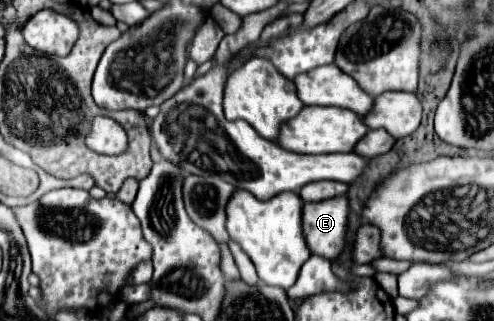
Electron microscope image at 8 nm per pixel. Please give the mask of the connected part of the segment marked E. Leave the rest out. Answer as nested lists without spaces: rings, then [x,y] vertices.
[[[330,198],[326,202],[306,202],[302,208],[302,232],[312,254],[336,258],[344,248],[348,222],[348,198]]]

